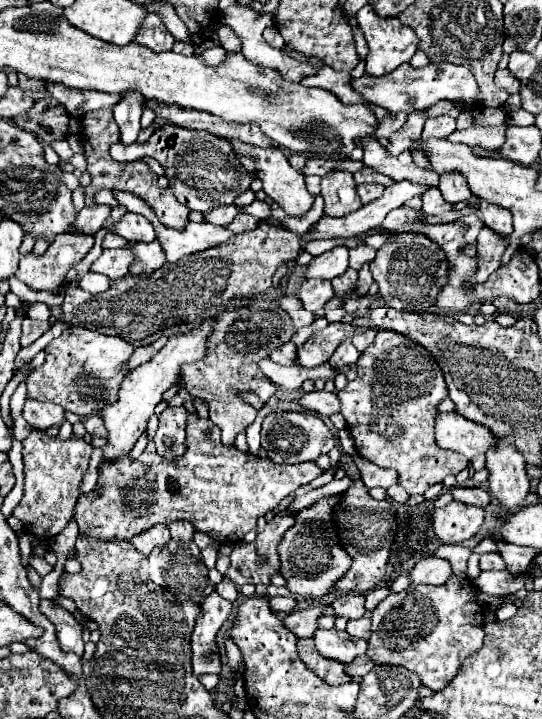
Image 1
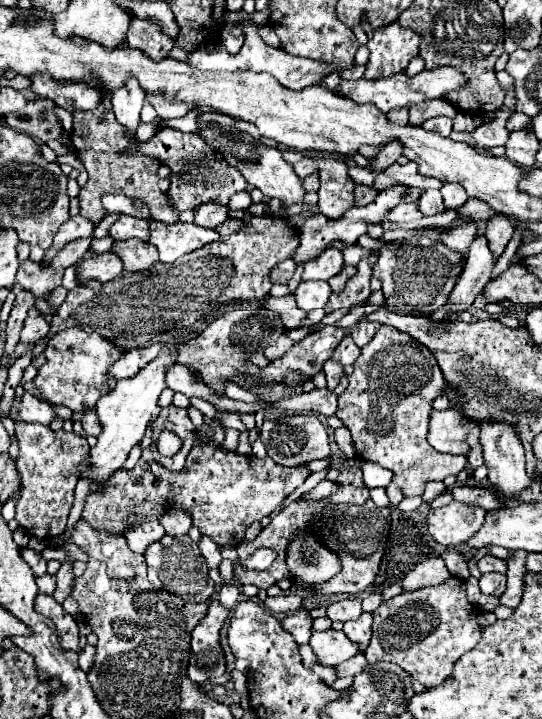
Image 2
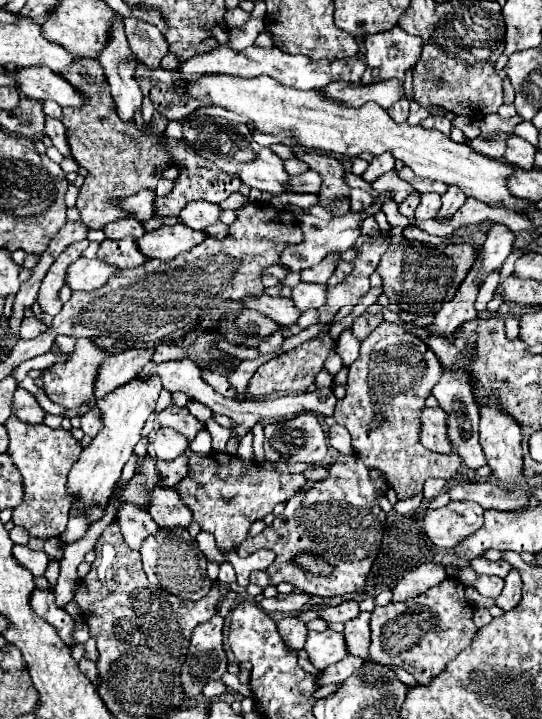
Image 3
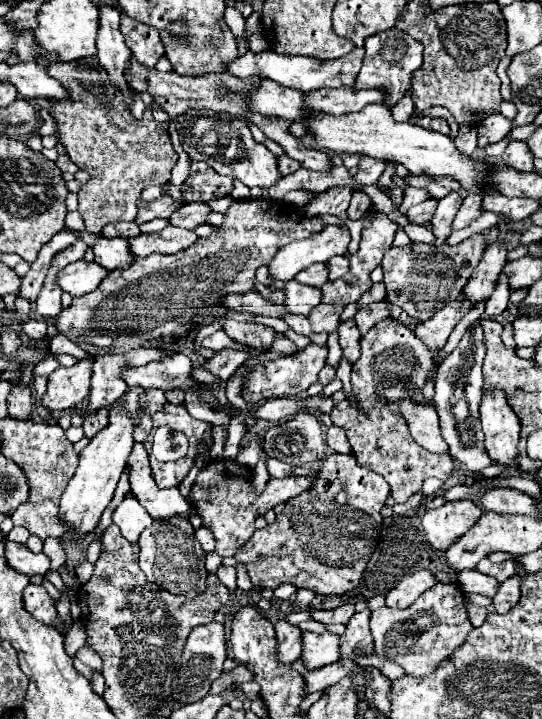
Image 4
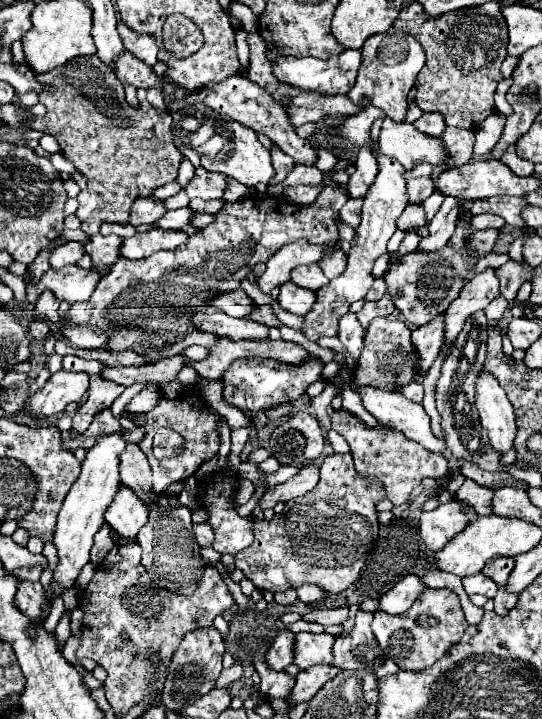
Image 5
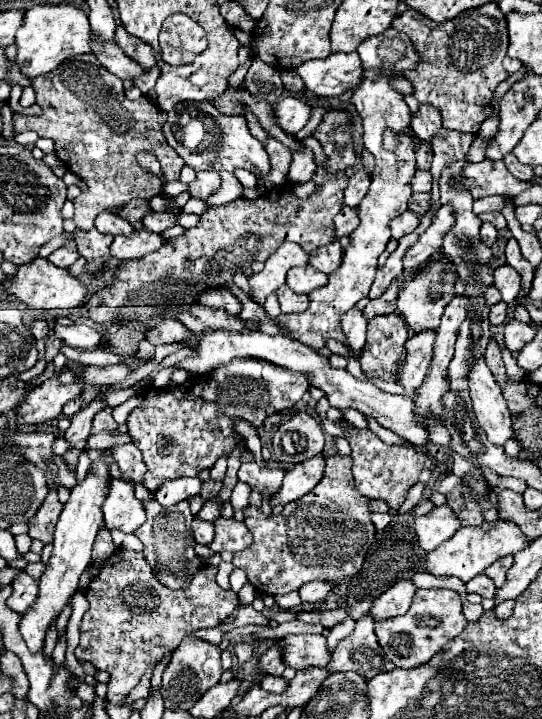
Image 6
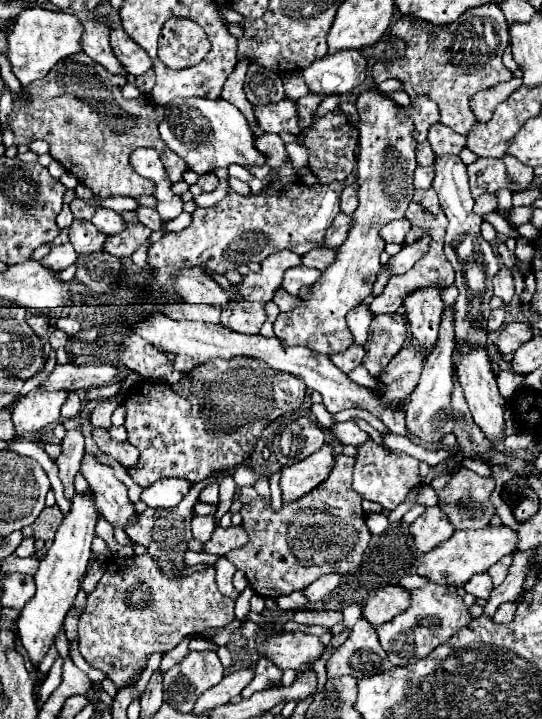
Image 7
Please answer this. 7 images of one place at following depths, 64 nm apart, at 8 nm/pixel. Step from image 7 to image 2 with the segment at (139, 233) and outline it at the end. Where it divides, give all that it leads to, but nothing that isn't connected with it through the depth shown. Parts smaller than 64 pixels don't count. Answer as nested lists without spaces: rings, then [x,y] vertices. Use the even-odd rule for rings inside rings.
[[[150,218],[152,238],[150,244],[156,244],[162,262],[174,262],[180,256],[204,248],[220,240],[220,234],[214,228],[202,228],[198,224],[178,222],[178,224],[162,224]]]

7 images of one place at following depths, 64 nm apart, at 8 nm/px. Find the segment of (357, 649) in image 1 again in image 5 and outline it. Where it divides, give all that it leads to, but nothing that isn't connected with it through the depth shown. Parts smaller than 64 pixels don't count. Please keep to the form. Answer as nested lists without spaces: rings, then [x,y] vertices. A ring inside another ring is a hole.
[[[300,632],[296,636],[296,660],[294,660],[294,664],[298,664],[302,670],[316,666],[316,664],[332,664],[334,640],[336,640],[336,636],[326,634],[326,632],[324,634]]]

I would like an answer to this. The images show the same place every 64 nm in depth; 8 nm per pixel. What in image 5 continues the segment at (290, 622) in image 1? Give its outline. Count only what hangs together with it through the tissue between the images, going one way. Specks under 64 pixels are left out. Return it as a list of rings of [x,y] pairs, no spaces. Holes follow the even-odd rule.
[[[280,622],[278,634],[268,652],[268,664],[272,664],[272,668],[278,668],[278,670],[284,670],[288,664],[292,664],[294,662],[294,642],[296,642],[296,634],[290,632]]]

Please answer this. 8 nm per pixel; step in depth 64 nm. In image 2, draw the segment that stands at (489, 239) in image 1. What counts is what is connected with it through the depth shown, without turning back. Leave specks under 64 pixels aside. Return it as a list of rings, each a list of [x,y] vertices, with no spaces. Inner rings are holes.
[[[476,236],[472,242],[472,248],[468,252],[468,260],[464,264],[464,270],[460,274],[460,280],[456,282],[450,298],[452,304],[446,304],[444,308],[450,312],[464,312],[472,306],[474,298],[482,292],[484,284],[490,280],[490,274],[496,266],[496,256],[490,250],[488,238]]]

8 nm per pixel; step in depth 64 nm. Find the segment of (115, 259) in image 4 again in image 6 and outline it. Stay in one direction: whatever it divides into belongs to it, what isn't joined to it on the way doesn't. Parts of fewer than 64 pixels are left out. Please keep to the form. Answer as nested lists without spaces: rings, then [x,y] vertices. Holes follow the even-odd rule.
[[[96,228],[92,232],[80,232],[76,230],[76,248],[80,256],[84,256],[88,262],[96,258],[110,258],[110,244],[114,236],[112,234],[100,234]]]

